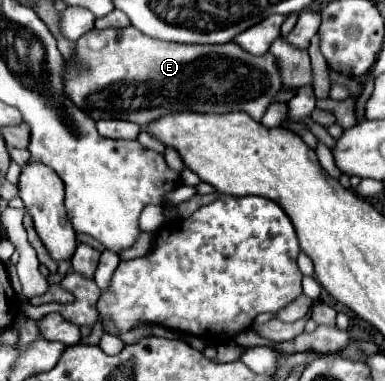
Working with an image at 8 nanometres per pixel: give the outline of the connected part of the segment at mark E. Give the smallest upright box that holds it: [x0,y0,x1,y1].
[65,28,281,126]

